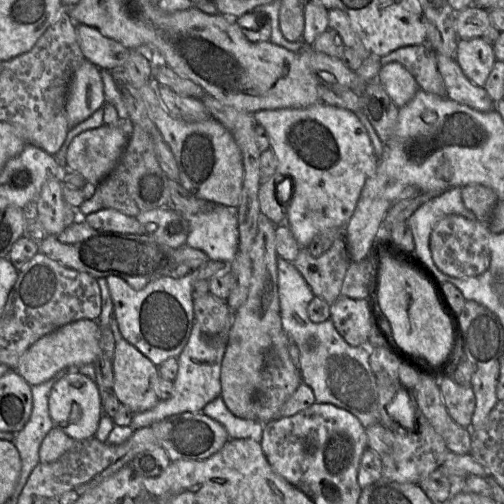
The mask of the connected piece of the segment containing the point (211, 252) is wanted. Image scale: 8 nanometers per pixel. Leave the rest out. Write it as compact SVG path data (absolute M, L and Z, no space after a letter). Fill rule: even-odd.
M216 204L209 210L184 215L189 223L186 246L202 250L210 260L234 260L239 250L236 208Z

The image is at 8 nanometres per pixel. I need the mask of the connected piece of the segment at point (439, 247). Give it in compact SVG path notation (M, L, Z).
M448 215L440 219L431 232L429 245L433 261L443 273L455 278L479 276L490 266L490 234L485 223Z

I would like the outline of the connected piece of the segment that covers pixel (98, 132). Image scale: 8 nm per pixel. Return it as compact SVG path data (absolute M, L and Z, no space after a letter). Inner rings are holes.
M101 125L75 136L66 152L66 169L99 185L115 168L128 136L121 126Z

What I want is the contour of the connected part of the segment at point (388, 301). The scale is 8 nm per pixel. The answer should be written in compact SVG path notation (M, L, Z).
M388 245L381 248L380 262L378 305L391 324L396 343L408 352L423 356L431 364L440 363L450 348L452 329L449 318L438 303L432 282L417 267L401 258Z

